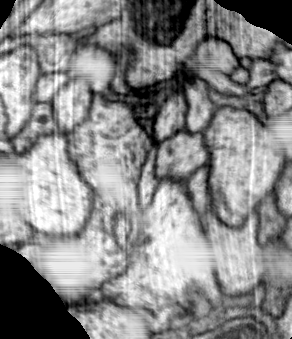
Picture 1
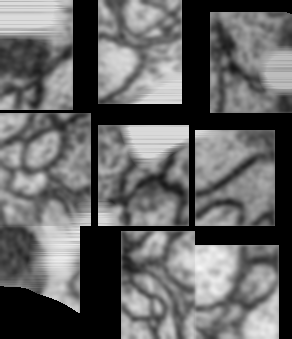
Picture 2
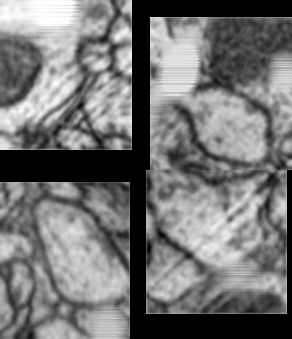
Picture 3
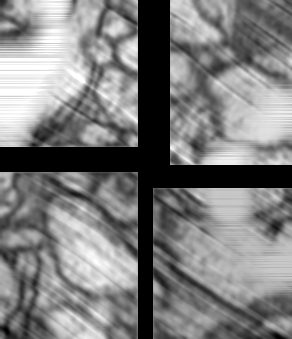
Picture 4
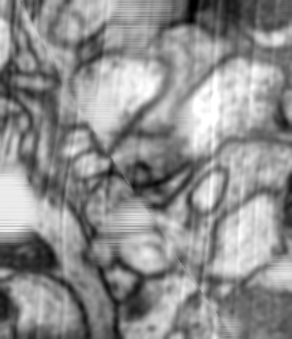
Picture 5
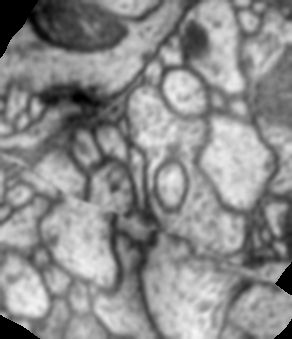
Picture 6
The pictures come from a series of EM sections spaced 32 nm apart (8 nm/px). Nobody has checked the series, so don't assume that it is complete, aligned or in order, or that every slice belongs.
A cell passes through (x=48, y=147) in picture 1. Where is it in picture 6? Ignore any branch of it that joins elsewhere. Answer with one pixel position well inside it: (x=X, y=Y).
(x=236, y=161)

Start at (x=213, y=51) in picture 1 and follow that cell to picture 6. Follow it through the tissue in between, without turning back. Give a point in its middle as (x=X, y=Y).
(x=18, y=101)

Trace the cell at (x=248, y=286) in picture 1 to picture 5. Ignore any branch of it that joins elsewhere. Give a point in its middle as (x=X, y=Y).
(x=191, y=50)

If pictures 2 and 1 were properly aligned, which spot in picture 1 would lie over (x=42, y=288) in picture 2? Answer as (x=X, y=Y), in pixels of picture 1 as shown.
(x=186, y=26)

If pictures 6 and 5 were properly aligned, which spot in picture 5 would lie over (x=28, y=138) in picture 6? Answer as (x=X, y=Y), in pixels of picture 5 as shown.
(x=36, y=110)

